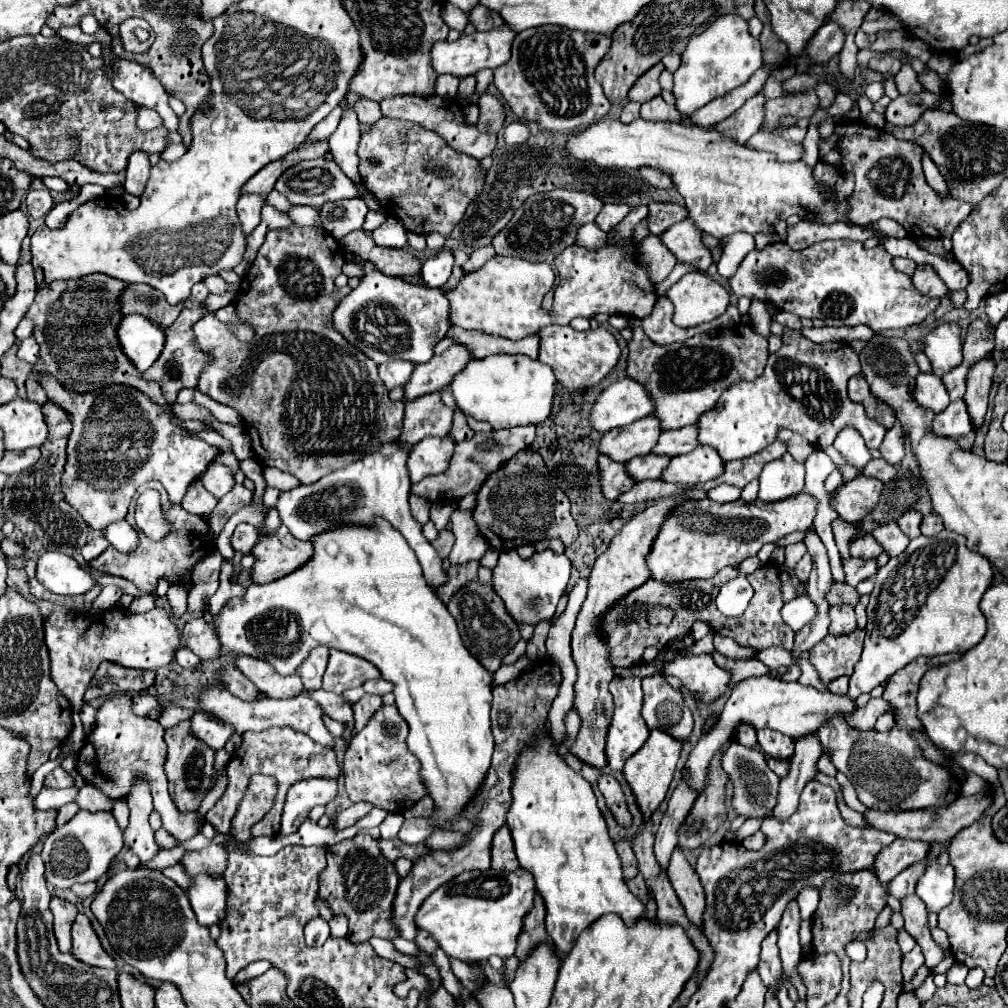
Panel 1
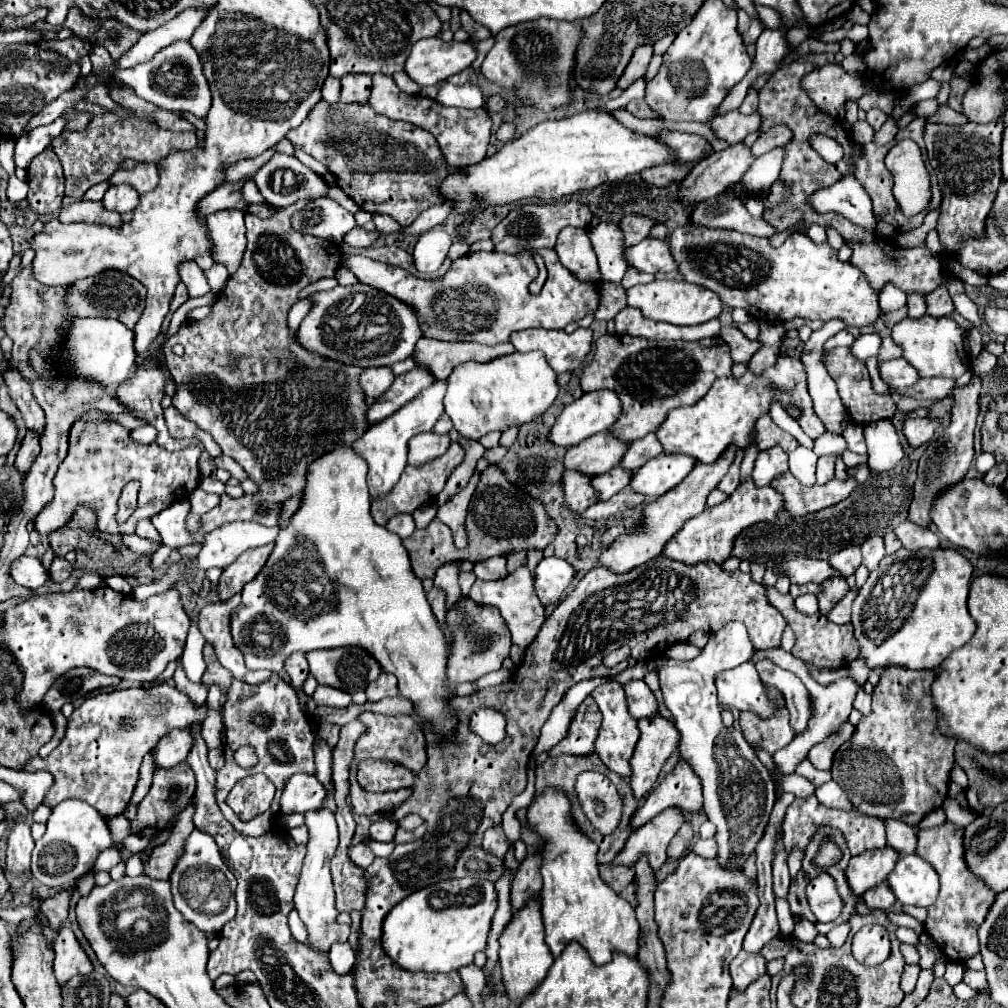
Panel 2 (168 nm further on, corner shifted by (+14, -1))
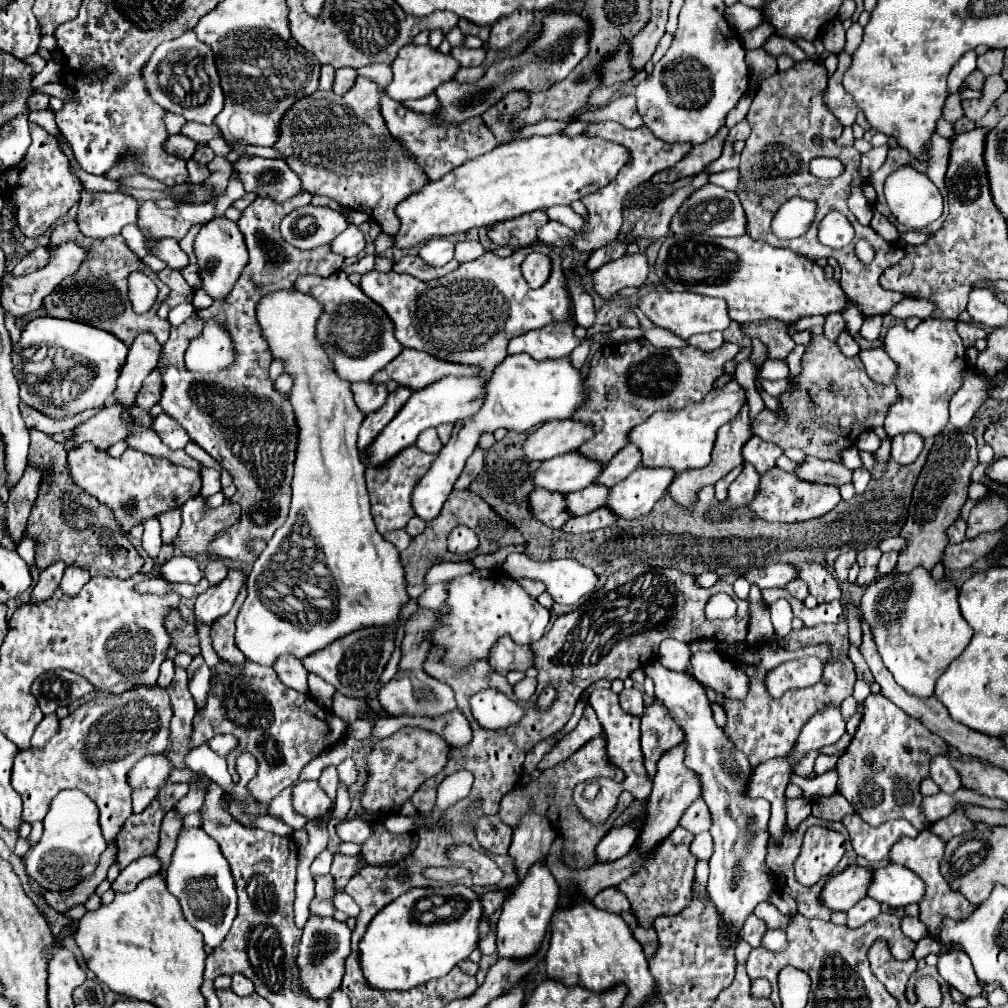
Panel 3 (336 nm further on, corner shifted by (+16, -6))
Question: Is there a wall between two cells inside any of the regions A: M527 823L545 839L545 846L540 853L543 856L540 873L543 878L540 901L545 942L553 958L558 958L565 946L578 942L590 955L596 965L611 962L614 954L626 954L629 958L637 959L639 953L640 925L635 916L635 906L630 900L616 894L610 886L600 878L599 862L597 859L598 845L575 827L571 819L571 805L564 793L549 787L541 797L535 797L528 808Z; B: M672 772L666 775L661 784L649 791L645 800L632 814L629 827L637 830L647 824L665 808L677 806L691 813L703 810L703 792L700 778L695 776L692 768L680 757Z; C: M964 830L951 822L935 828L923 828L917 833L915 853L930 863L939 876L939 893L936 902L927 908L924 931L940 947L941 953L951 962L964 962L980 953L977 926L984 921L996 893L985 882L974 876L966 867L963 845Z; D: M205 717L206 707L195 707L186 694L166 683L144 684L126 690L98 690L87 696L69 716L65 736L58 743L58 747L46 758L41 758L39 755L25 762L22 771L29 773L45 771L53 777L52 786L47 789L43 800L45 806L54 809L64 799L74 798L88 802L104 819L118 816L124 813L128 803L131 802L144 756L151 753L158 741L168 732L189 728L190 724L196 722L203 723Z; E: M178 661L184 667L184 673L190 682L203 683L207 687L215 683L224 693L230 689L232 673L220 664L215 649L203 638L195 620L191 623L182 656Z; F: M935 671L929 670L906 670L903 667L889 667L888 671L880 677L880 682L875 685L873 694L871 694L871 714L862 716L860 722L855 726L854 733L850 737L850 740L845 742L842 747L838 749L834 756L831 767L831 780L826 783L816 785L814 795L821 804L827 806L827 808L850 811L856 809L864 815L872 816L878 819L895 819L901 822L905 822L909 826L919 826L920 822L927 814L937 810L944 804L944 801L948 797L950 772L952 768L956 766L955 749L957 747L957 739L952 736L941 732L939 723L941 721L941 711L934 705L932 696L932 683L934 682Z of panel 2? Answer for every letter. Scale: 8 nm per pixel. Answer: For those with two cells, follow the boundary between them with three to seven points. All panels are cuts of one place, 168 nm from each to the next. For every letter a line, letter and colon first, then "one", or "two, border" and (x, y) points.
A: one
B: one
C: one
D: one
E: two, border (206, 640), (202, 646), (202, 658), (206, 666), (200, 680), (201, 682)
F: two, border (831, 780), (833, 779), (841, 788), (853, 808)

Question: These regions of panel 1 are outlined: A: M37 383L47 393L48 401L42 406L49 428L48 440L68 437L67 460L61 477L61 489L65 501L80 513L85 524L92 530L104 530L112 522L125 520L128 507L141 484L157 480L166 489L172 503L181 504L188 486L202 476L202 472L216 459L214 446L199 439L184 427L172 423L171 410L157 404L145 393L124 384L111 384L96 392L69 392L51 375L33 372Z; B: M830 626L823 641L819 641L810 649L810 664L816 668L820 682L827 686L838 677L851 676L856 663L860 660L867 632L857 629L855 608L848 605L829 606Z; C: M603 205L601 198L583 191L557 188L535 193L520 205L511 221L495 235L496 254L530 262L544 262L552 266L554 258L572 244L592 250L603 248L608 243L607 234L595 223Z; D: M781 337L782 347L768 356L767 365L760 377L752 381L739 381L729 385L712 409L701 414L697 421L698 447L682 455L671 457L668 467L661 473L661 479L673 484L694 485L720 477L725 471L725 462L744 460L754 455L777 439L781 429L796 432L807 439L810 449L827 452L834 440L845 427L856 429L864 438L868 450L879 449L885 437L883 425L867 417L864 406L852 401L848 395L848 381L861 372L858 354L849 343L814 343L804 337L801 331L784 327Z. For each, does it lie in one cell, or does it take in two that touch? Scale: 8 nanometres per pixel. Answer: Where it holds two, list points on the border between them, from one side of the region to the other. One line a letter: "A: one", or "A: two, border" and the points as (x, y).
A: two, border (49, 400), (51, 399), (70, 415), (72, 427), (68, 437)
B: two, border (856, 629), (848, 633), (828, 634)
C: two, border (594, 222), (584, 223), (578, 229), (575, 243)
D: two, border (699, 444), (706, 444), (712, 447), (725, 461)

